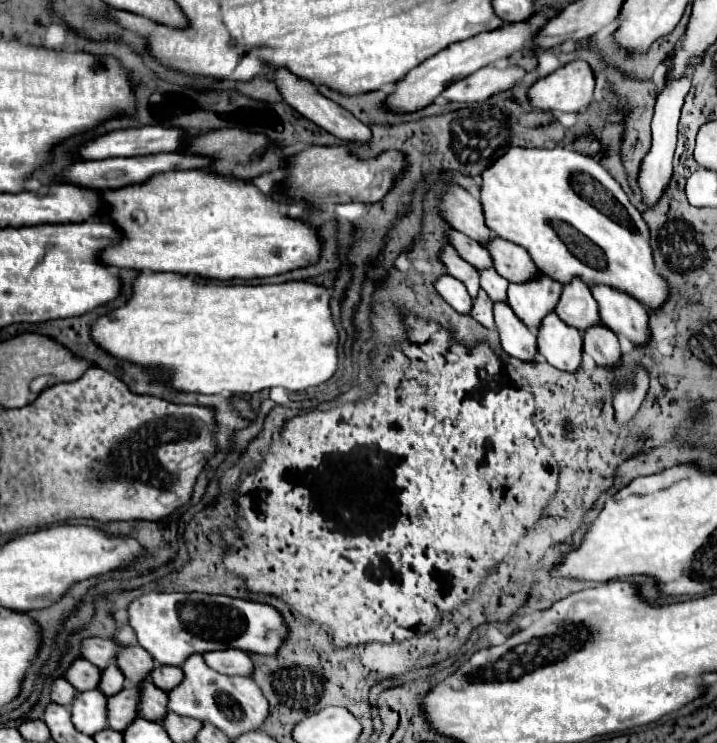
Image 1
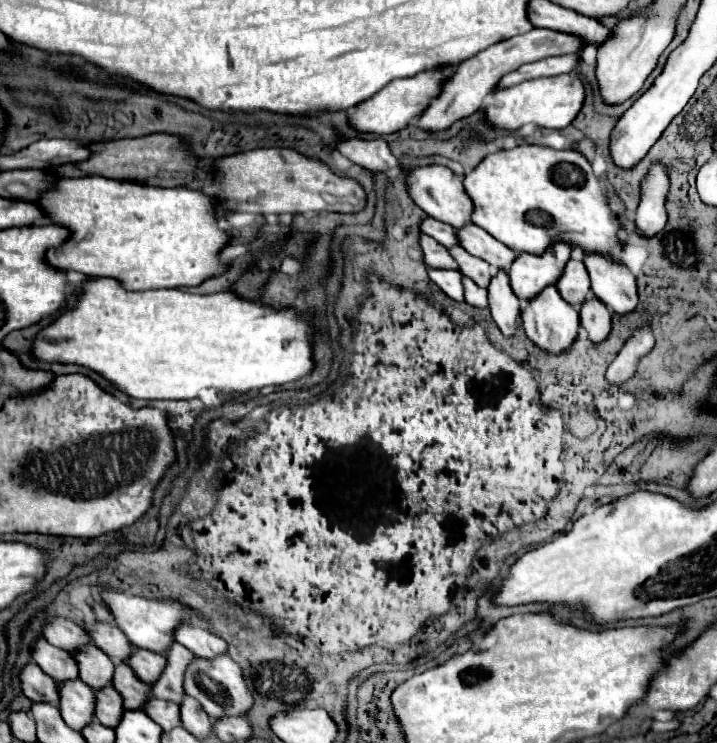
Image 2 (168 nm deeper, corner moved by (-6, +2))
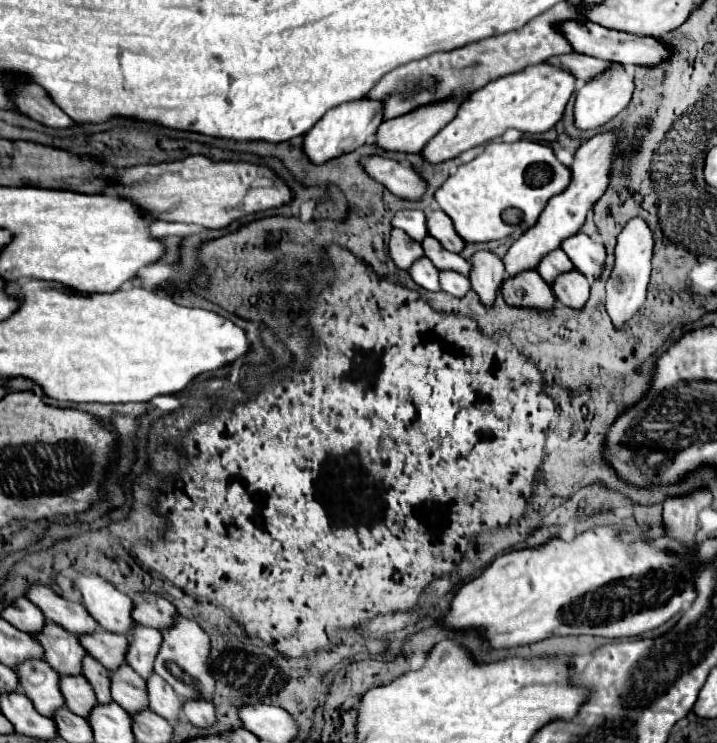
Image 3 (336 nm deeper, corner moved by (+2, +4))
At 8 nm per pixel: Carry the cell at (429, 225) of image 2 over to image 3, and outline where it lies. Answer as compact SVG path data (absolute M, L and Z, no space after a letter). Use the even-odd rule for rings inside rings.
M400 210L392 218L392 228L404 230L412 240L418 240L428 236L426 222L424 222L424 212L420 210Z

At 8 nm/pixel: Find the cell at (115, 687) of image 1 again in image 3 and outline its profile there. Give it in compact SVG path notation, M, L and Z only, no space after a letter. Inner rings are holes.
M46 622L36 634L30 634L44 648L44 660L58 674L80 674L80 660L86 656L74 634L68 634L62 626Z

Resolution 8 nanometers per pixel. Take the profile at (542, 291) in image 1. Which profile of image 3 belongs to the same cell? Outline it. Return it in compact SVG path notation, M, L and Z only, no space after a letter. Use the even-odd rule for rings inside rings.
M602 132L594 138L590 138L588 142L584 142L576 154L574 154L574 162L570 164L570 172L572 172L572 180L568 184L568 188L556 196L552 196L546 204L546 208L542 210L538 222L534 226L530 226L526 230L526 234L522 234L508 250L508 254L504 256L504 264L506 264L506 272L508 274L518 274L520 270L526 268L534 268L536 262L540 262L540 258L544 254L548 254L548 250L556 250L560 248L560 242L572 234L576 234L580 230L580 226L586 220L586 214L590 212L592 204L604 194L606 186L608 186L608 178L610 178L610 164L612 164L612 156L614 156L614 148L612 146L612 134Z

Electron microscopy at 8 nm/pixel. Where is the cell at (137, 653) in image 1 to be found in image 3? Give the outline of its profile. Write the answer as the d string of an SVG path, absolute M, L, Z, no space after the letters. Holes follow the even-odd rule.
M30 584L26 588L26 598L42 610L46 620L60 624L72 634L84 634L84 632L92 632L98 628L96 620L90 618L90 614L84 610L82 604L64 600L50 586Z

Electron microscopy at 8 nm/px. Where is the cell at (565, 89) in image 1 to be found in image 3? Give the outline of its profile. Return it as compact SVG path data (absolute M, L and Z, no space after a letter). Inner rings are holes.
M548 62L526 66L522 72L496 78L484 88L472 92L464 106L458 108L456 116L432 140L428 140L420 154L424 162L440 164L460 156L462 152L474 146L500 138L508 128L516 128L520 132L530 134L546 132L562 118L564 108L574 90L576 78L568 70L550 66Z

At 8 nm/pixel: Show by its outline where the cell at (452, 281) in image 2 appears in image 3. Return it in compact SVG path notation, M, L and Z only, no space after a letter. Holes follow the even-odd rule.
M418 258L410 270L408 270L410 278L424 290L430 290L430 292L436 292L440 290L440 284L438 284L438 268L432 266L432 262L428 262L428 258Z

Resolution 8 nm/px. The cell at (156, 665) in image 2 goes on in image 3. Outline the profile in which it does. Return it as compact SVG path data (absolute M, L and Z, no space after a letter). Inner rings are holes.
M98 628L88 634L78 634L76 636L80 646L88 650L92 658L96 658L104 668L114 670L124 662L124 650L128 648L128 638L120 634L110 634L104 628Z

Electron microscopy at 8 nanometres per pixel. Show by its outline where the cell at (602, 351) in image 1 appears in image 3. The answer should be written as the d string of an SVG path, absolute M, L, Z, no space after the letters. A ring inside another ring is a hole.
M576 268L564 274L558 274L554 282L550 284L556 300L570 308L580 308L588 300L590 294L590 282L584 274L580 274Z

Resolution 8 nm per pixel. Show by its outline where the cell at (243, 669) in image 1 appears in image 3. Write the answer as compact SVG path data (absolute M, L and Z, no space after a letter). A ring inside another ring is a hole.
M142 592L142 602L134 602L132 618L144 626L152 626L156 630L168 628L174 622L176 608L162 596Z

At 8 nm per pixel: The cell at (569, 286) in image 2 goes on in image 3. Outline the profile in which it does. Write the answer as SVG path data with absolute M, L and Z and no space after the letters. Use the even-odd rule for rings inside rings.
M552 250L552 252L548 252L548 254L540 260L540 264L536 266L538 274L540 274L548 284L552 284L552 278L556 278L556 274L568 272L568 270L572 270L572 268L574 268L574 264L572 264L572 260L564 254L564 250Z

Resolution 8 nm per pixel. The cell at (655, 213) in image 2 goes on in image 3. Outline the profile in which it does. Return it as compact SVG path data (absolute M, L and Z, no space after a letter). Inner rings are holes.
M642 218L630 220L618 236L618 244L616 244L616 252L614 252L614 268L606 282L606 312L612 318L616 328L624 326L624 322L628 322L646 300L652 246L654 246L652 232Z

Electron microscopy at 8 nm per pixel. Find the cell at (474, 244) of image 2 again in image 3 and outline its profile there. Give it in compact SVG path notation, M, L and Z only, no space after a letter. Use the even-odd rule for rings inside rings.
M442 210L426 214L426 224L428 224L426 226L428 234L434 236L446 250L460 252L464 248L464 240L456 234L456 230L452 226L452 220Z

